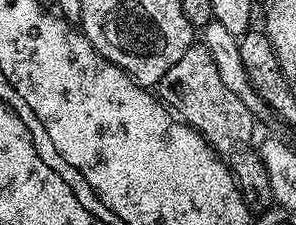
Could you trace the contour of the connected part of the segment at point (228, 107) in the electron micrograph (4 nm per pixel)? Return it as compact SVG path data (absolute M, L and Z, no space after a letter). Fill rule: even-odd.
M203 44L190 46L188 52L184 52L184 56L180 56L180 60L164 72L156 94L167 110L191 126L219 155L226 156L239 147L245 147L254 134L255 116L240 97L220 80L216 62Z

